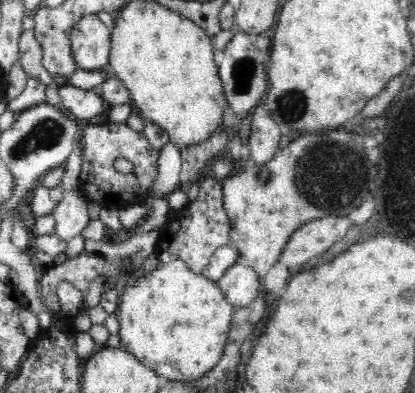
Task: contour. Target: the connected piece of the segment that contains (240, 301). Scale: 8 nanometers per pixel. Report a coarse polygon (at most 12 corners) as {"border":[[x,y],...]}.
{"border":[[240,259],[216,282],[236,309],[259,296],[259,273]]}

